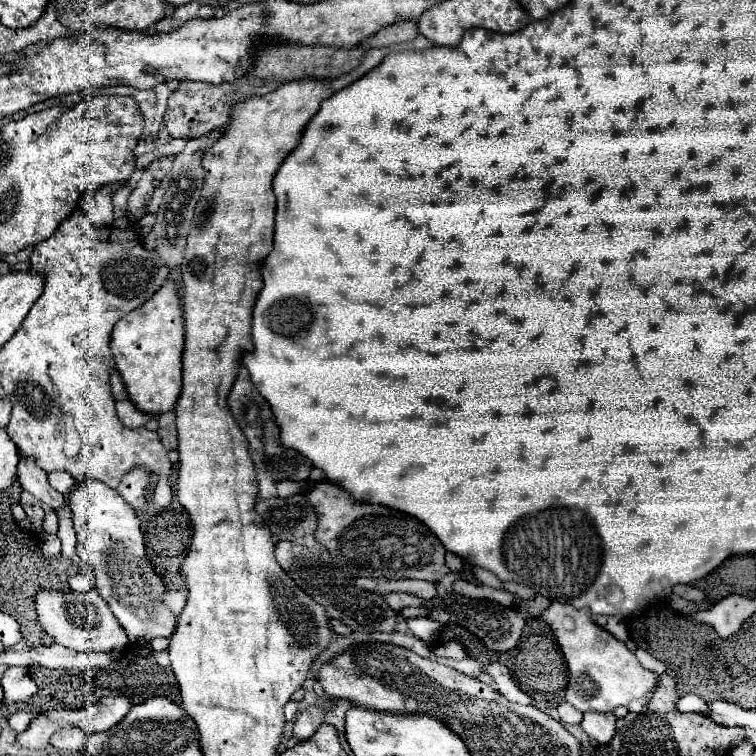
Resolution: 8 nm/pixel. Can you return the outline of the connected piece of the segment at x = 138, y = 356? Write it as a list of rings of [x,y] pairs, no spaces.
[[[162,285],[144,305],[140,305],[136,311],[126,313],[114,325],[110,347],[116,369],[120,371],[124,387],[136,409],[154,417],[172,411],[182,393],[184,349],[184,323],[176,285]]]

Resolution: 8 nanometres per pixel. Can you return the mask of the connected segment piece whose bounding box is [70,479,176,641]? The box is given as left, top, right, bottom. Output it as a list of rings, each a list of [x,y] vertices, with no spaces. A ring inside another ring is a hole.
[[[92,479],[74,483],[70,491],[70,507],[74,515],[74,529],[78,533],[78,553],[82,561],[94,569],[95,589],[108,603],[114,617],[128,633],[130,641],[150,641],[154,637],[170,637],[176,625],[176,615],[170,613],[166,605],[162,605],[160,601],[164,593],[164,583],[160,581],[160,577],[154,573],[152,565],[146,559],[146,547],[134,509],[116,493],[116,489],[110,489],[102,481],[92,481]]]

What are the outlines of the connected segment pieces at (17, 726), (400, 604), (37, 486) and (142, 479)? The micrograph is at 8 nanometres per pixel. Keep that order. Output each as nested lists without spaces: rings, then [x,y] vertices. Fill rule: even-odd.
[[[18,711],[18,713],[14,713],[10,719],[8,719],[8,723],[10,723],[10,727],[14,729],[14,731],[18,731],[18,733],[22,733],[34,719],[38,717],[38,713],[30,713],[30,711]]]
[[[388,593],[388,595],[384,595],[384,601],[392,609],[396,609],[396,611],[402,611],[406,607],[422,607],[424,605],[424,599],[422,597],[408,595],[408,593]]]
[[[20,459],[20,463],[18,463],[18,481],[20,481],[24,491],[32,493],[38,501],[50,505],[52,511],[60,513],[60,509],[66,505],[66,497],[50,487],[46,473],[40,467],[36,467],[32,461]]]
[[[134,467],[128,475],[124,475],[122,483],[118,485],[118,493],[134,507],[140,509],[146,503],[148,491],[148,471],[142,467]]]

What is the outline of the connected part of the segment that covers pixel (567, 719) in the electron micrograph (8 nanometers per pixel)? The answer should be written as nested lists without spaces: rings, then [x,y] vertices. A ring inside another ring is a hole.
[[[562,701],[562,703],[558,705],[558,715],[560,715],[560,721],[562,721],[562,723],[572,723],[572,725],[576,725],[576,723],[582,721],[582,713],[580,713],[578,709],[574,709],[572,705],[568,705],[566,701]]]

